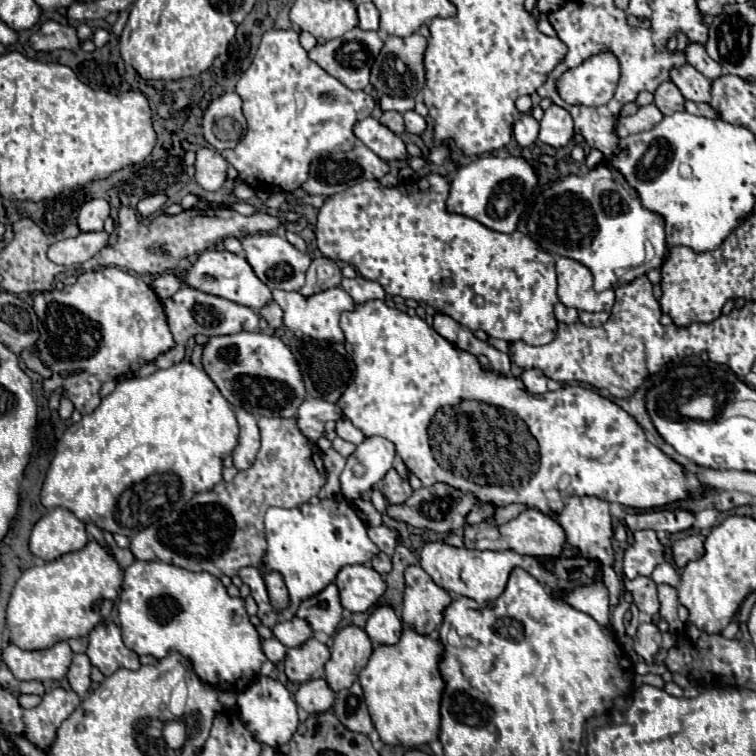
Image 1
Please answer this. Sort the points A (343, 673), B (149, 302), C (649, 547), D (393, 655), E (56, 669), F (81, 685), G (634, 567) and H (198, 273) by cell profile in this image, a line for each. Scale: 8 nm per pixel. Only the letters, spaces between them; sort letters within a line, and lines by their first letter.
A
B
C G
D
E
F
H

